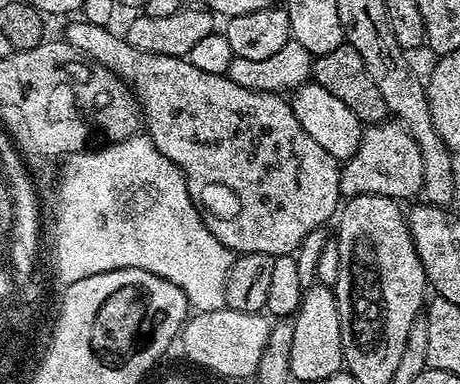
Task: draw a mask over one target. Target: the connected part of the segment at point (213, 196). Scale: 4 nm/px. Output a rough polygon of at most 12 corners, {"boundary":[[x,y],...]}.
{"boundary":[[65,41],[139,101],[147,137],[236,255],[295,254],[341,206],[282,93]]}

